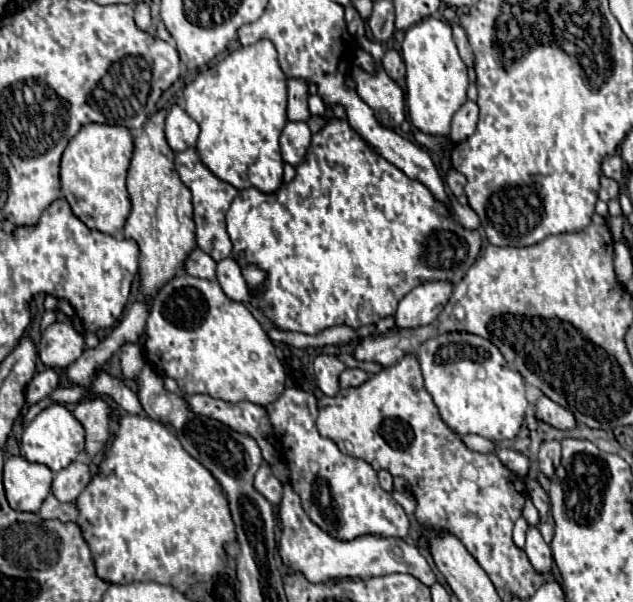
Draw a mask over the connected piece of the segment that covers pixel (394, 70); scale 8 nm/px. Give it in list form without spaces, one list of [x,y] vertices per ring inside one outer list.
[[[387,49],[385,55],[383,55],[383,59],[381,59],[381,63],[383,63],[387,75],[391,79],[395,79],[403,87],[405,85],[405,63],[403,63],[401,55],[395,49]]]

